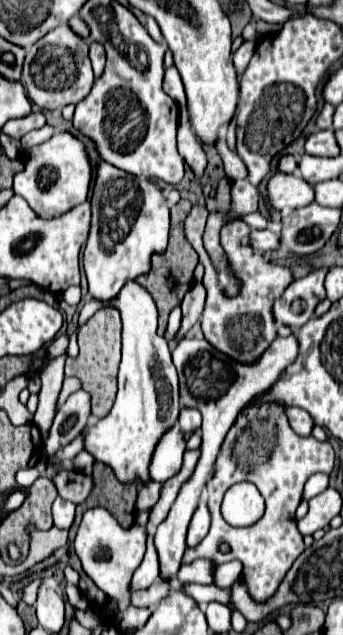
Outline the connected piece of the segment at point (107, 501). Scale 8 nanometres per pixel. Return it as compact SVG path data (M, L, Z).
M95 462L93 464L93 490L91 490L89 498L77 506L75 522L69 528L69 542L73 542L73 536L81 522L81 514L95 506L109 510L121 526L129 528L135 520L137 488L139 488L137 480L131 484L123 484L117 480L117 476L113 474L113 470L109 466L105 466L103 462Z

